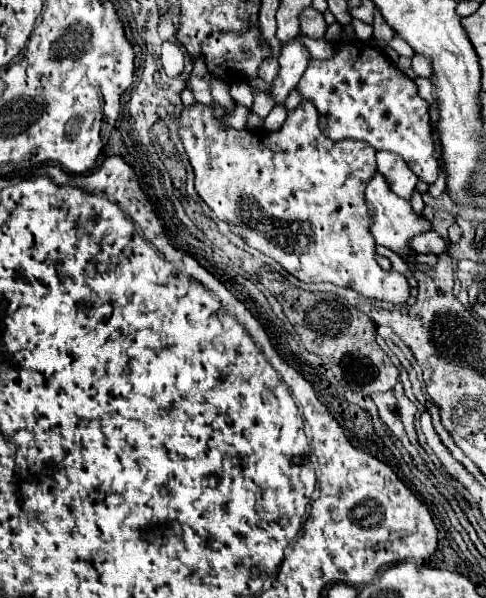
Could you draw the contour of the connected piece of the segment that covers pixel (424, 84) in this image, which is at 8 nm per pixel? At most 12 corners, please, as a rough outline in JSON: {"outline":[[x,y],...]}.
{"outline":[[416,78],[418,94],[429,104],[435,101],[434,86],[428,78]]}

